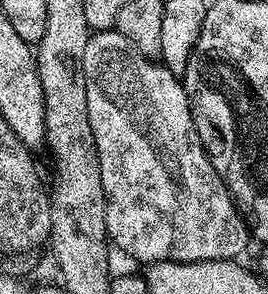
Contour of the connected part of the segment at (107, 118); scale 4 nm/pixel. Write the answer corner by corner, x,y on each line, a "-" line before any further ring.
100,30
91,33
88,40
88,48
84,48
84,84
88,88
88,120
92,123
92,136
96,144
96,152
100,160
100,180
104,184
104,196
106,197
106,232
109,241
115,247
118,246
130,258
138,262
149,264
151,262
207,262
208,260
234,260
243,254
252,241
252,235
242,214
238,211
238,205
234,203
234,197
228,192
224,180
212,168
210,156
206,153
204,144
196,132
194,117
190,111
190,101
186,95
186,89
182,87
179,75
168,72
161,61
145,56
132,45
118,31

